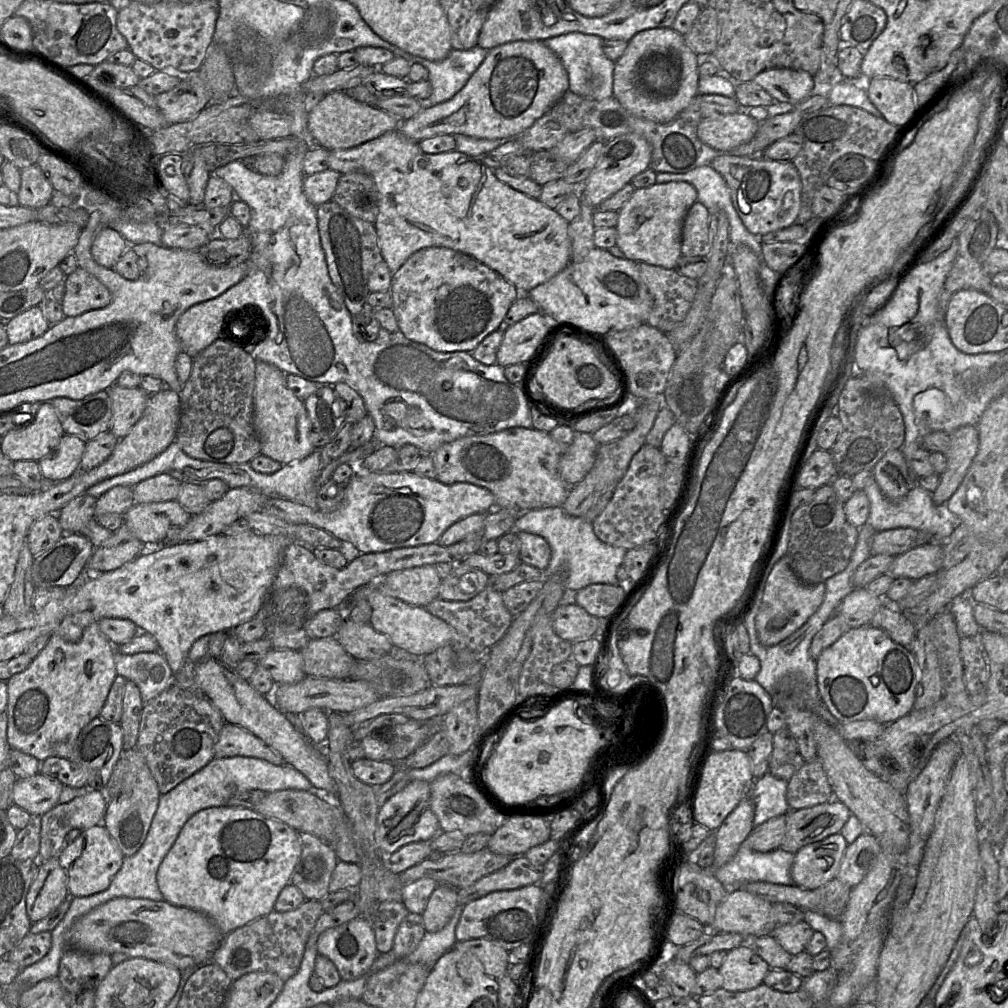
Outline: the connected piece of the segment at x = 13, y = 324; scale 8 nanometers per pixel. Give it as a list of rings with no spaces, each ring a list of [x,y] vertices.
[[[43,305],[34,306],[6,321],[8,342],[13,345],[30,341],[43,335],[49,327]]]

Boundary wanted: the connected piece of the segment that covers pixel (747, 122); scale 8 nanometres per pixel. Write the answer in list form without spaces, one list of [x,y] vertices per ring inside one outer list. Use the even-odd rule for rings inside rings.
[[[741,112],[702,119],[697,127],[697,135],[704,144],[722,152],[730,152],[748,143],[758,128],[758,121]]]

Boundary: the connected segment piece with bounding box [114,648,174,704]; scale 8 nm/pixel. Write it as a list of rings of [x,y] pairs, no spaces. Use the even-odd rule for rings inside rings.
[[[116,648],[114,662],[116,673],[137,685],[144,704],[174,684],[174,673],[159,650],[126,655]]]

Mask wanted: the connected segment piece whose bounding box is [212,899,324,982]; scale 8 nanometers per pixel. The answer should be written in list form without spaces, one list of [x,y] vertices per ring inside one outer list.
[[[307,899],[292,911],[273,910],[224,936],[212,955],[212,962],[219,965],[233,981],[247,973],[262,971],[274,973],[286,982],[298,971],[308,938],[323,912],[320,901]]]

